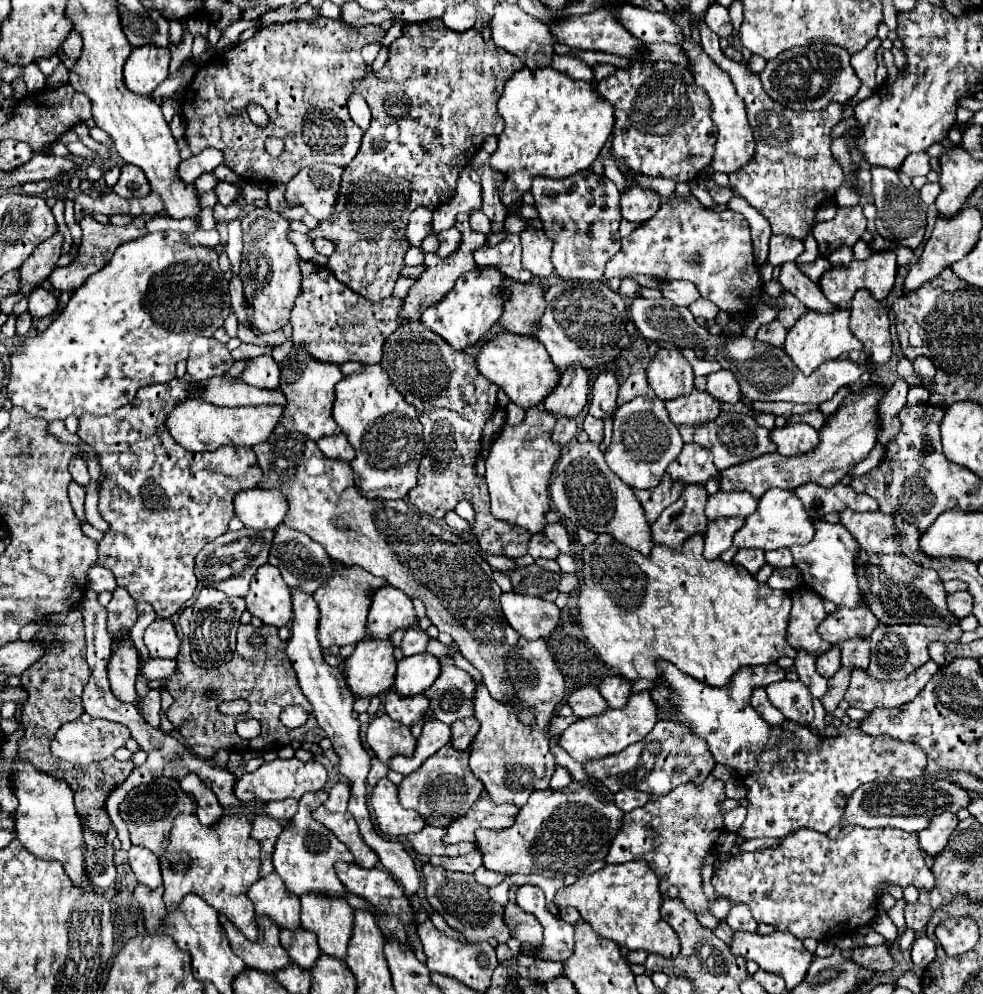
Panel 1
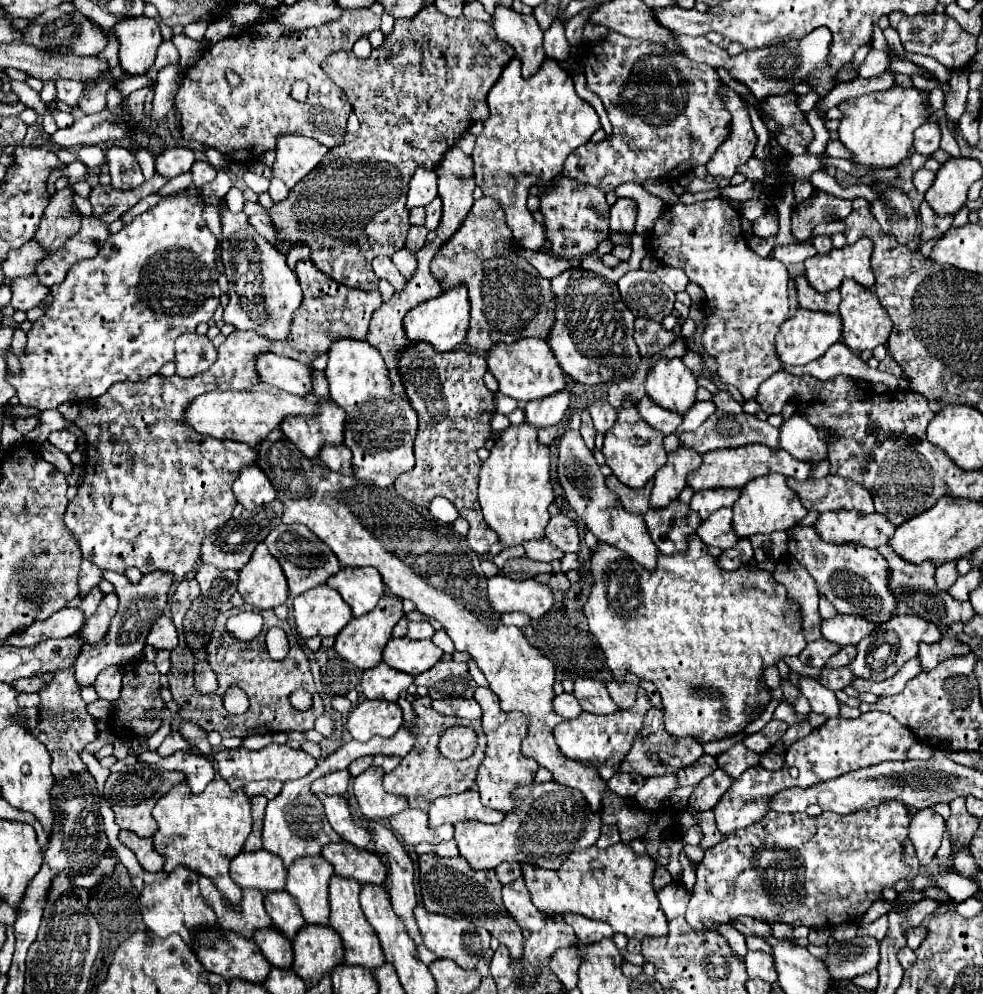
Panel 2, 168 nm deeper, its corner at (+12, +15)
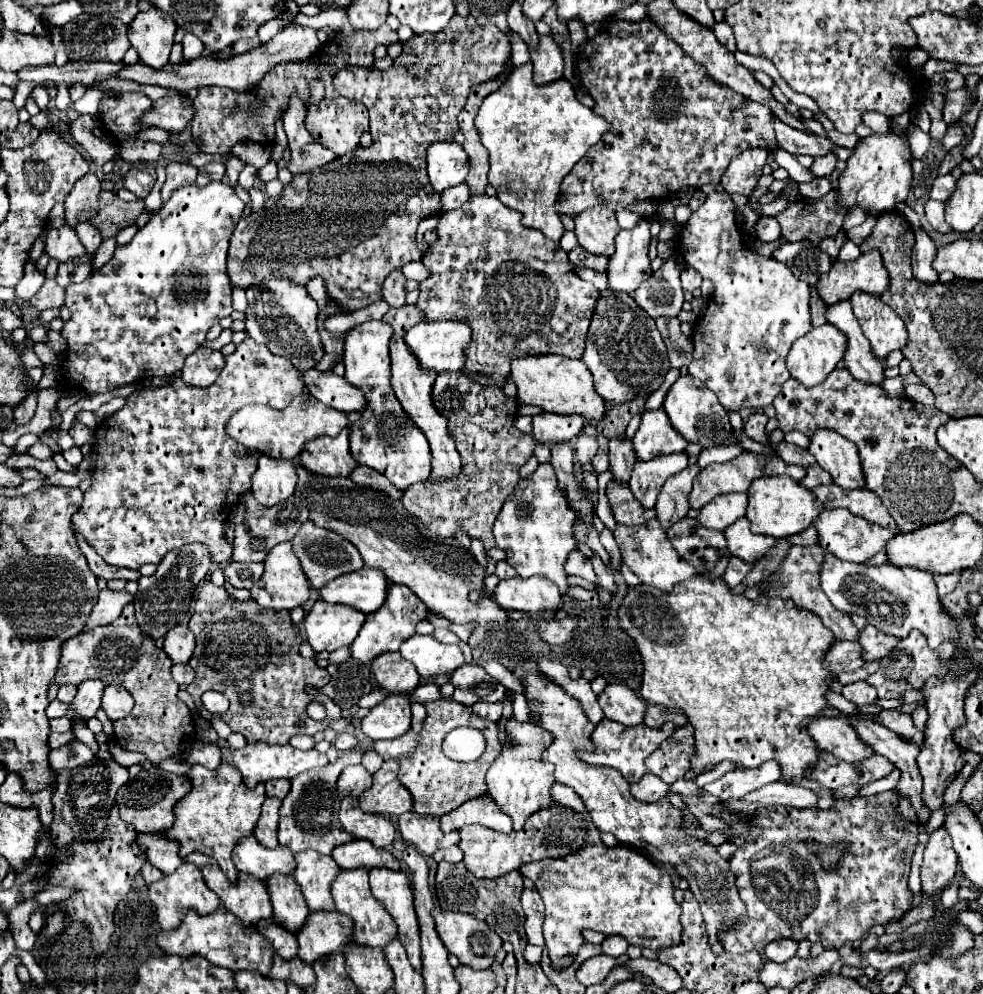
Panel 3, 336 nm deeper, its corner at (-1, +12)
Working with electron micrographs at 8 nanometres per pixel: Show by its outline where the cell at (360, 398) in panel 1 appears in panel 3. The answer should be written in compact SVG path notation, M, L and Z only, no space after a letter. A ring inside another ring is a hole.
M368 321L352 329L344 339L344 365L346 379L368 395L368 411L358 423L350 427L350 453L360 465L380 471L396 485L400 491L406 491L410 485L426 481L430 477L430 447L422 431L416 431L408 423L400 403L396 403L390 389L390 353L388 343L392 337L392 327L384 321Z

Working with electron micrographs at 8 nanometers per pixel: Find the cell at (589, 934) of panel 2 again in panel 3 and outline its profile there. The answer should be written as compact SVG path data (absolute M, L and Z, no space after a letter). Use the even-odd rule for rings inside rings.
M610 935L610 937L606 937L606 941L602 943L602 949L604 949L606 955L622 957L622 955L626 955L628 943L626 943L626 939L622 939L622 937L618 937L618 935Z

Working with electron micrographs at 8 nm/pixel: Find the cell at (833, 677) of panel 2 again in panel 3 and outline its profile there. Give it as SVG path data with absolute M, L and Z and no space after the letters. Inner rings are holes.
M856 681L852 685L844 685L842 687L842 695L848 701L856 703L856 705L870 705L870 703L874 703L878 699L876 689L870 687L866 681Z

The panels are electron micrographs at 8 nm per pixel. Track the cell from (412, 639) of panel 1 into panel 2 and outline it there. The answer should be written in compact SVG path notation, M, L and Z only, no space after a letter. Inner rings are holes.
M409 622L407 628L407 638L411 640L421 640L421 638L431 638L435 632L435 628L427 622Z

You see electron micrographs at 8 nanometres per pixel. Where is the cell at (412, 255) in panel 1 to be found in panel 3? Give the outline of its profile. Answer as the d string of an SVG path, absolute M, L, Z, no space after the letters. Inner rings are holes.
M418 261L418 263L408 263L408 265L404 265L402 269L402 275L406 277L406 279L414 279L414 281L420 281L420 279L426 279L426 275L428 275L428 269Z

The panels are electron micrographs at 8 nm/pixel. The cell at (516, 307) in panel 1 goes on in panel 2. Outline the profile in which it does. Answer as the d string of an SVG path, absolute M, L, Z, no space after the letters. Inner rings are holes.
M483 196L477 200L467 216L467 220L461 224L459 232L443 244L435 260L431 262L431 272L443 280L443 290L457 286L457 284L467 284L469 288L469 300L471 300L471 328L467 332L467 344L471 344L477 350L489 350L495 342L515 342L521 338L547 338L547 332L553 324L553 296L549 288L549 280L541 278L539 272L527 264L527 260L515 256L511 248L517 244L511 240L511 232L503 220L503 208L499 202Z

